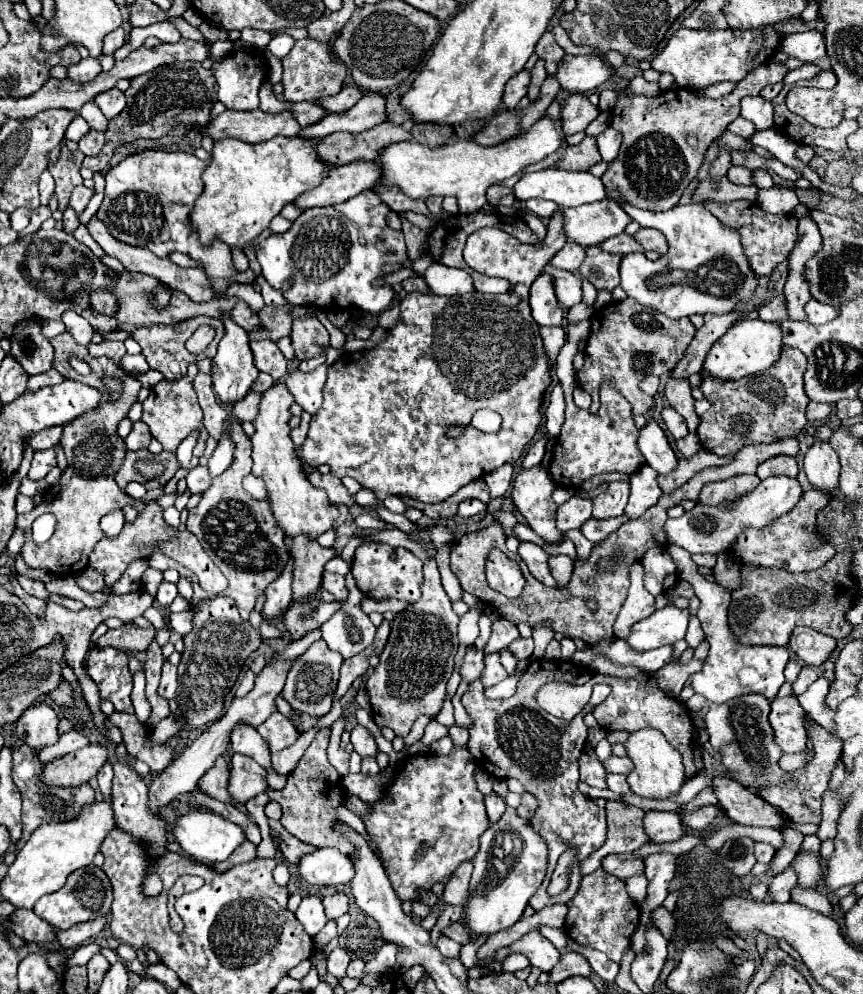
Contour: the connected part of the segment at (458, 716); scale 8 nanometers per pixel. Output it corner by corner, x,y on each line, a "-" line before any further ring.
457,690
455,692
455,696
451,698
451,702
453,702
453,708
455,708
455,724
459,726
459,728
465,728
465,730
469,730
471,728
471,718
469,718
469,714
465,712
465,708
463,708
463,704
461,704
461,690

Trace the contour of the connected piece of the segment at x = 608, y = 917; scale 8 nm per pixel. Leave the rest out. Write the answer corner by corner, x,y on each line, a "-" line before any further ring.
601,868
583,876
577,894
567,902
569,914
565,920
567,934
581,946
605,952
613,962
621,962
623,952
631,946
631,934
639,926
639,906
629,898
625,882

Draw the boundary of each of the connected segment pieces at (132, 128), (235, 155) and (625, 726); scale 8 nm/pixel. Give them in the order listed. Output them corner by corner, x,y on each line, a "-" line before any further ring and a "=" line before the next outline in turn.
177,62
169,66
159,66
147,74
131,78
131,86
125,92
127,106
121,114
109,120
105,130
105,146
93,156
85,158
83,166
93,172
103,172
115,152
115,148
123,144
131,144
139,138
159,138
169,132
175,124
183,122
187,128
203,126
209,120
209,112
217,102
217,82
211,70
207,70
201,62
=
275,136
261,144
249,144
237,138
213,142
213,162
203,172
205,190
195,202
191,220
203,244
219,238
233,246
245,246
259,236
281,208
303,192
321,184
333,168
317,154
317,142
301,136
=
593,674
593,682
607,682
611,686
611,694
603,704
599,704
593,710
593,716
597,722
607,728
607,730
625,730
625,732
635,732
641,728
657,728
665,734
667,742
677,748
683,756
683,766
685,766
685,778
691,780
697,774
697,768
693,764
693,720
689,716
689,710
685,704
681,704
677,698
667,696
659,686
657,680
651,674
637,674
635,678
617,678
617,676
607,676
607,674

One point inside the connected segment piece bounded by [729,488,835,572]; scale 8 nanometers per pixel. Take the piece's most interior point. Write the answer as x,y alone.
784,544

